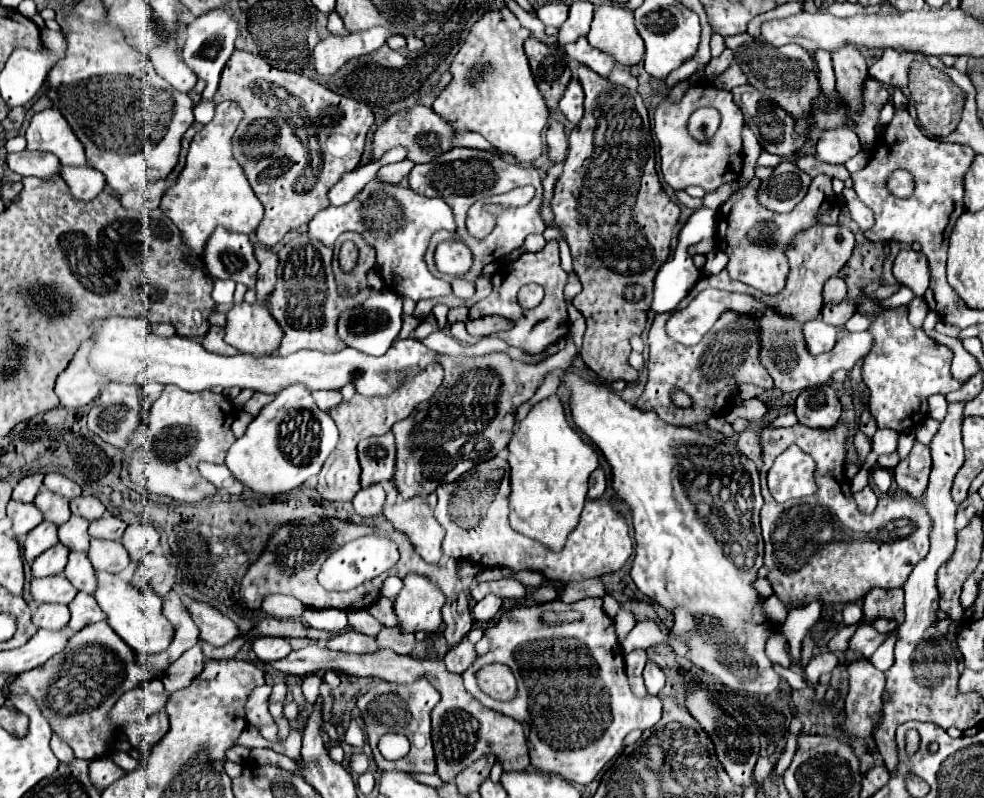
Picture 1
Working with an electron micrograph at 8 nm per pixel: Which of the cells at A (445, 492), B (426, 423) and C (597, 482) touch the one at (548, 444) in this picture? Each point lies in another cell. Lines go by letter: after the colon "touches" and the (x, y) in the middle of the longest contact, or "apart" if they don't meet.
A: touches (527, 535)
B: touches (511, 435)
C: touches (588, 480)

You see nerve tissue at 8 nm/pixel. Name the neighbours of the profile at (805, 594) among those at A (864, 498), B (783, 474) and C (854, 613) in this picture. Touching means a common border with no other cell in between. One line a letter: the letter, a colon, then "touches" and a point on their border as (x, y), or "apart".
A: touches (863, 513)
B: touches (814, 476)
C: touches (849, 601)

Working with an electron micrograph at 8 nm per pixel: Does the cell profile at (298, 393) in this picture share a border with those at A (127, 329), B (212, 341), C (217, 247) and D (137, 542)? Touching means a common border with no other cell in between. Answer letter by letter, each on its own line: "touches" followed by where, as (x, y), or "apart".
A: touches (294, 384)
B: apart
C: apart
D: apart

